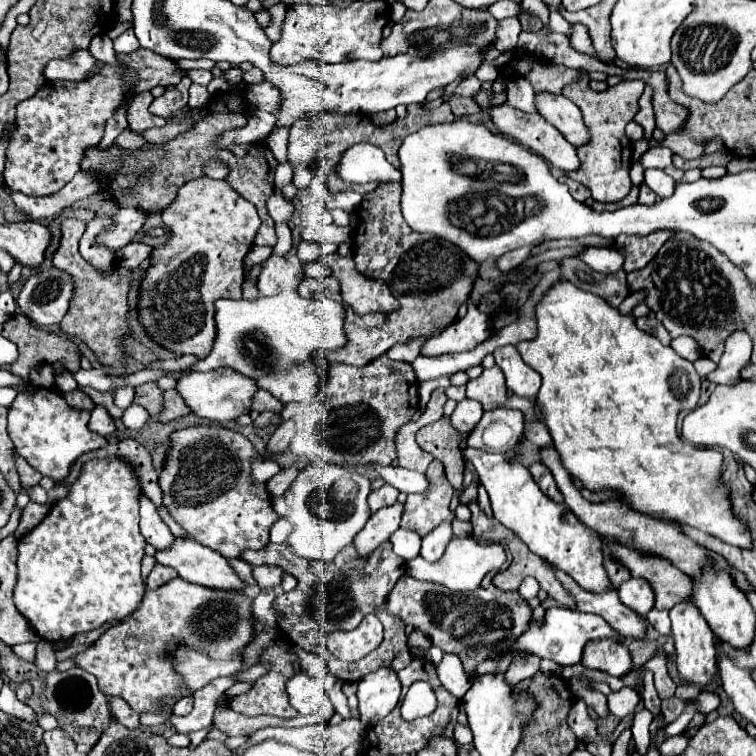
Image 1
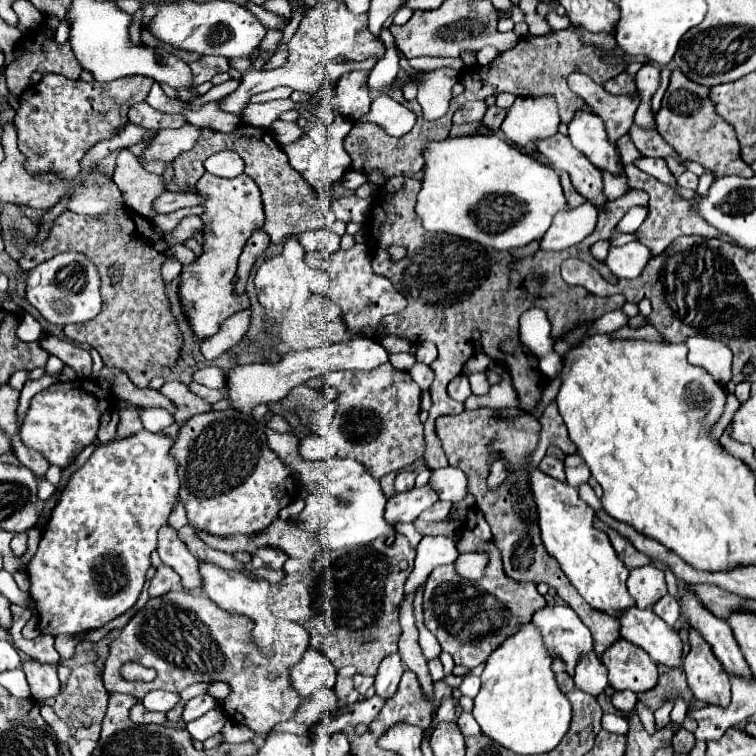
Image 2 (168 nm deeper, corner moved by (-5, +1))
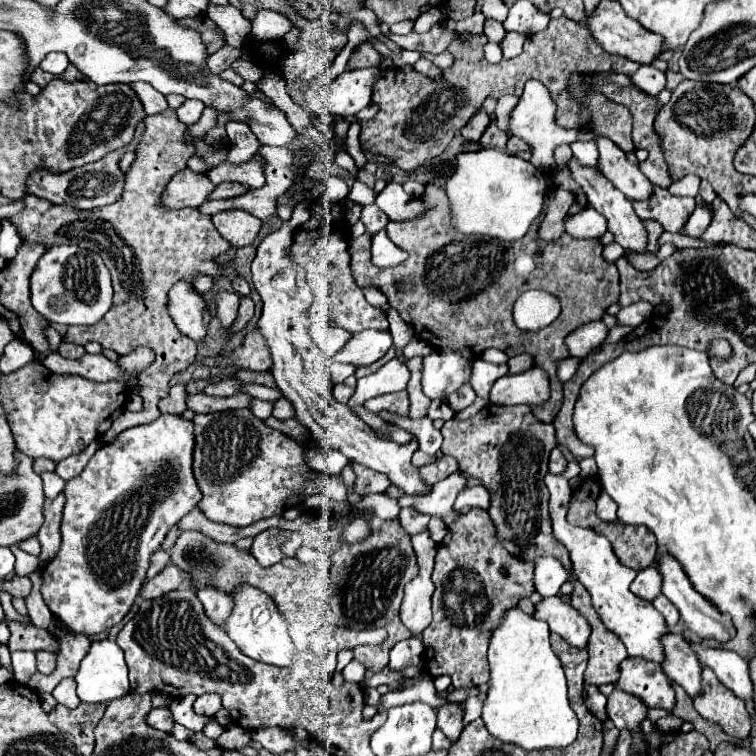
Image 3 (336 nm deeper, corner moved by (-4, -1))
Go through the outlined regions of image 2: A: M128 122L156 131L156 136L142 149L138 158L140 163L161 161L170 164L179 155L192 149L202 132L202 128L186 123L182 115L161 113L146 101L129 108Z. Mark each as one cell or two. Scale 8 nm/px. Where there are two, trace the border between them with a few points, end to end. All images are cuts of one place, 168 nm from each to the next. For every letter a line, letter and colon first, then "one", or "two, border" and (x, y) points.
A: two, border (185, 124), (170, 127), (156, 131)

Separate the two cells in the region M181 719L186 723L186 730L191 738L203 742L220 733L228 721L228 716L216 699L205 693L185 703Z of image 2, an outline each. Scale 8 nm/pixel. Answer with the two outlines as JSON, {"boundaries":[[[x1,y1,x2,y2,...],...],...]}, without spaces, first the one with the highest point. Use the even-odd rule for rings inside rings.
{"boundaries":[[[209,693,201,694,199,697,193,697,185,703,181,719,185,723,190,723,218,707,220,707,220,704]],[[220,706,190,723,186,723,186,730,190,733,192,739,203,742,206,741,205,739,220,733,226,721,228,721,228,716]]]}

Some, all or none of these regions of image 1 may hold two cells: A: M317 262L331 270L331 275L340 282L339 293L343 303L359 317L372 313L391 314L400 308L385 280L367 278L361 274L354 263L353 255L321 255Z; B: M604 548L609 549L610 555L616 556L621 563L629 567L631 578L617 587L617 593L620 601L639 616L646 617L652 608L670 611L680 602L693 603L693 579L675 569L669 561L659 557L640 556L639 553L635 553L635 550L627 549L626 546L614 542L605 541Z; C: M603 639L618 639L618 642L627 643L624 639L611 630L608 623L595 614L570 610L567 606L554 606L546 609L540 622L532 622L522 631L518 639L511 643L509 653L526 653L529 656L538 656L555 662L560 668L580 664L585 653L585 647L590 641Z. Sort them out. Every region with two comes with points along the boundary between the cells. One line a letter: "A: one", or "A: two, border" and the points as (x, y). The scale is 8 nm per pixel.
A: one
B: two, border (631, 577), (643, 577), (651, 585), (654, 594), (654, 607)
C: one

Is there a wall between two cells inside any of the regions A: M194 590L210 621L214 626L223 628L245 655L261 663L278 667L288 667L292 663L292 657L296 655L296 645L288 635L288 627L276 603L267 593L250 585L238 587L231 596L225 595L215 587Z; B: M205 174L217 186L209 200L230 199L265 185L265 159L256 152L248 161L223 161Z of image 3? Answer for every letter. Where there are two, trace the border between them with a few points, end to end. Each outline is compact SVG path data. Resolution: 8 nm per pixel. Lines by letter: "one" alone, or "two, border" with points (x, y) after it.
A: two, border (231, 596), (234, 604), (223, 624), (223, 628)
B: two, border (217, 186), (224, 181), (236, 181), (249, 189)

